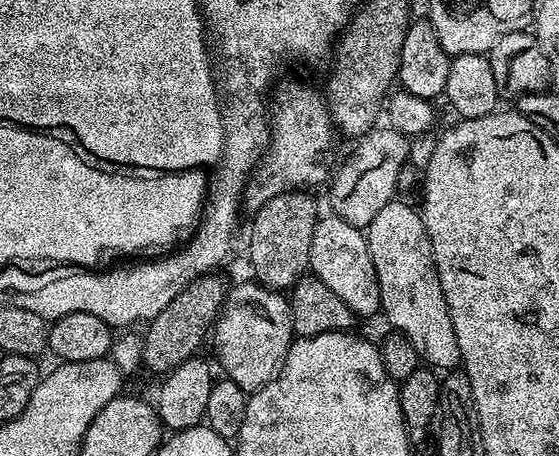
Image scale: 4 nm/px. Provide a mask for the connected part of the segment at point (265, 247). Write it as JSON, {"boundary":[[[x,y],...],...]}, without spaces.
{"boundary":[[[295,190],[276,194],[260,206],[258,223],[251,220],[254,230],[254,263],[261,272],[261,284],[283,286],[290,283],[294,275],[307,275],[312,250],[312,230],[320,219],[318,204],[308,193],[306,190]]]}

